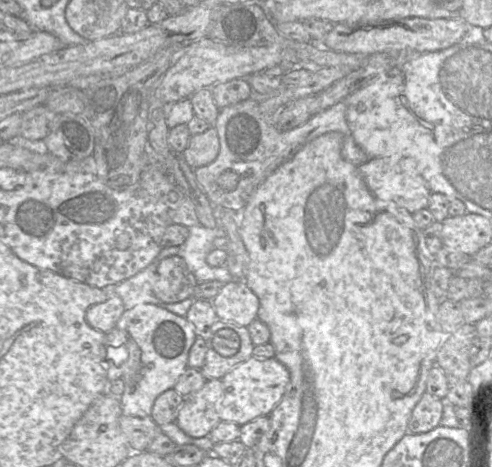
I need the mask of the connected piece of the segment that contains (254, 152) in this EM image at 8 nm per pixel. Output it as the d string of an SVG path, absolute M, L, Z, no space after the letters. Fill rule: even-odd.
M255 95L245 101L222 108L214 124L219 136L220 152L212 163L194 169L195 178L215 208L228 212L241 212L256 189L270 174L304 145L326 133L341 132L344 135L342 157L359 166L367 162L369 158L355 142L347 123L346 112L347 106L342 100L326 110L319 111L297 128L279 131L275 127L277 114L263 113L260 109L259 98ZM226 170L232 170L239 176L238 184L232 191L225 191L218 185L219 176Z

